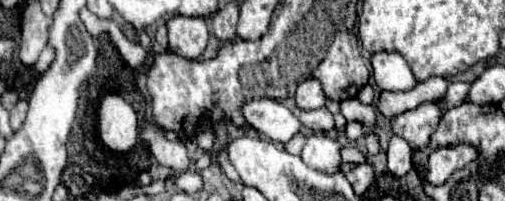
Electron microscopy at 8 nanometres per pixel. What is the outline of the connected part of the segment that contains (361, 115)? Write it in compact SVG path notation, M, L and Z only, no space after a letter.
M349 98L341 102L341 114L345 116L345 120L355 120L355 122L363 122L363 126L373 132L375 124L377 124L377 114L373 106L365 106L361 104L357 98Z

